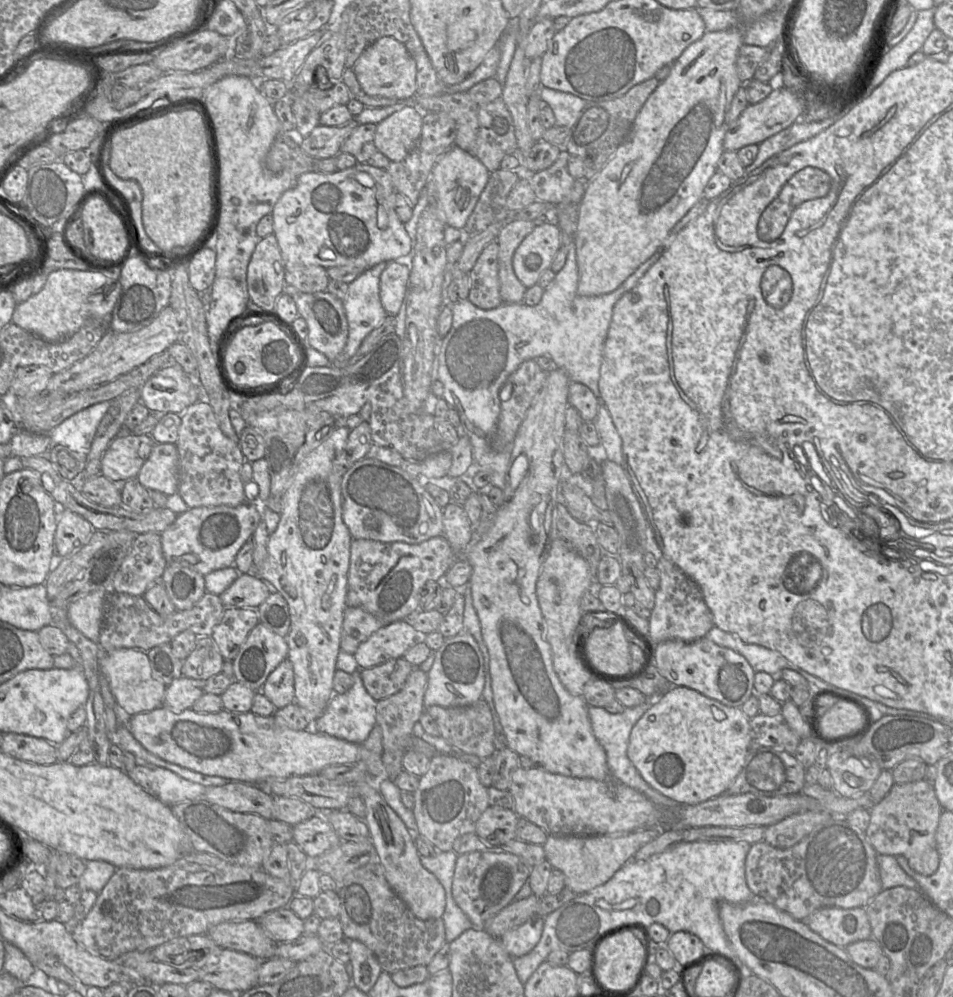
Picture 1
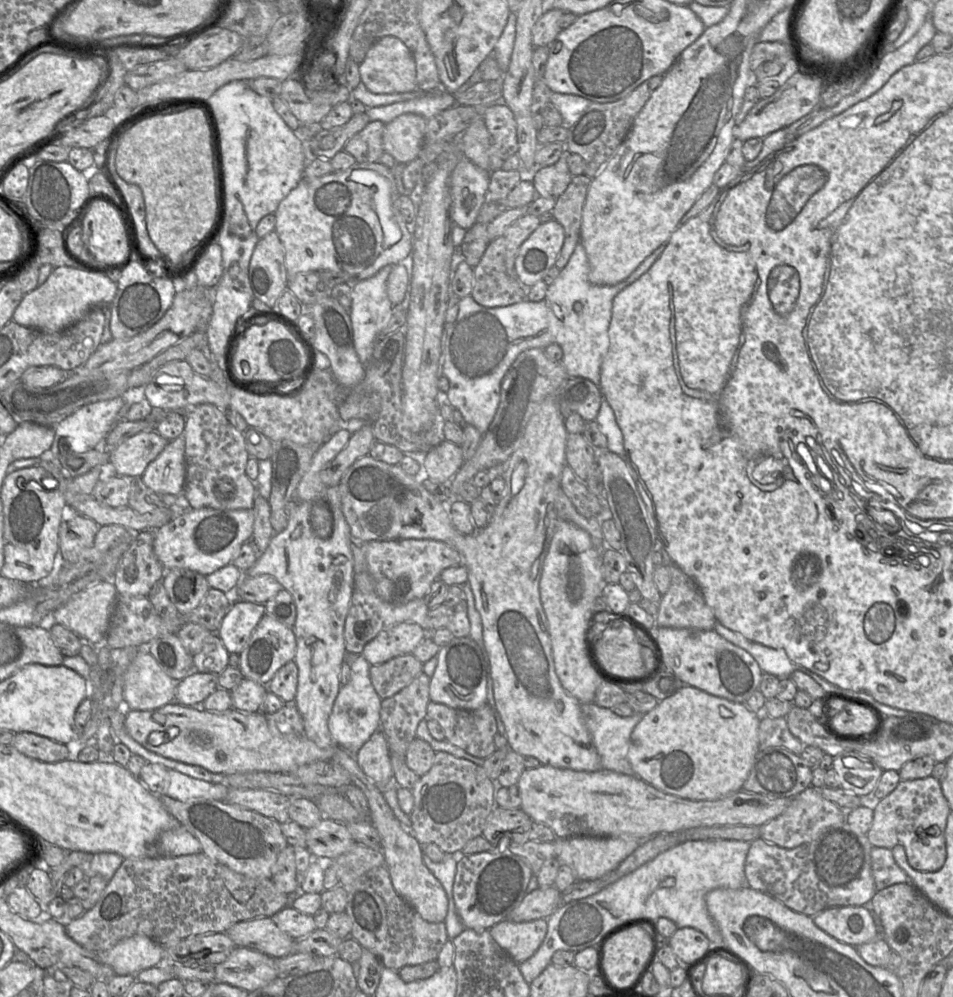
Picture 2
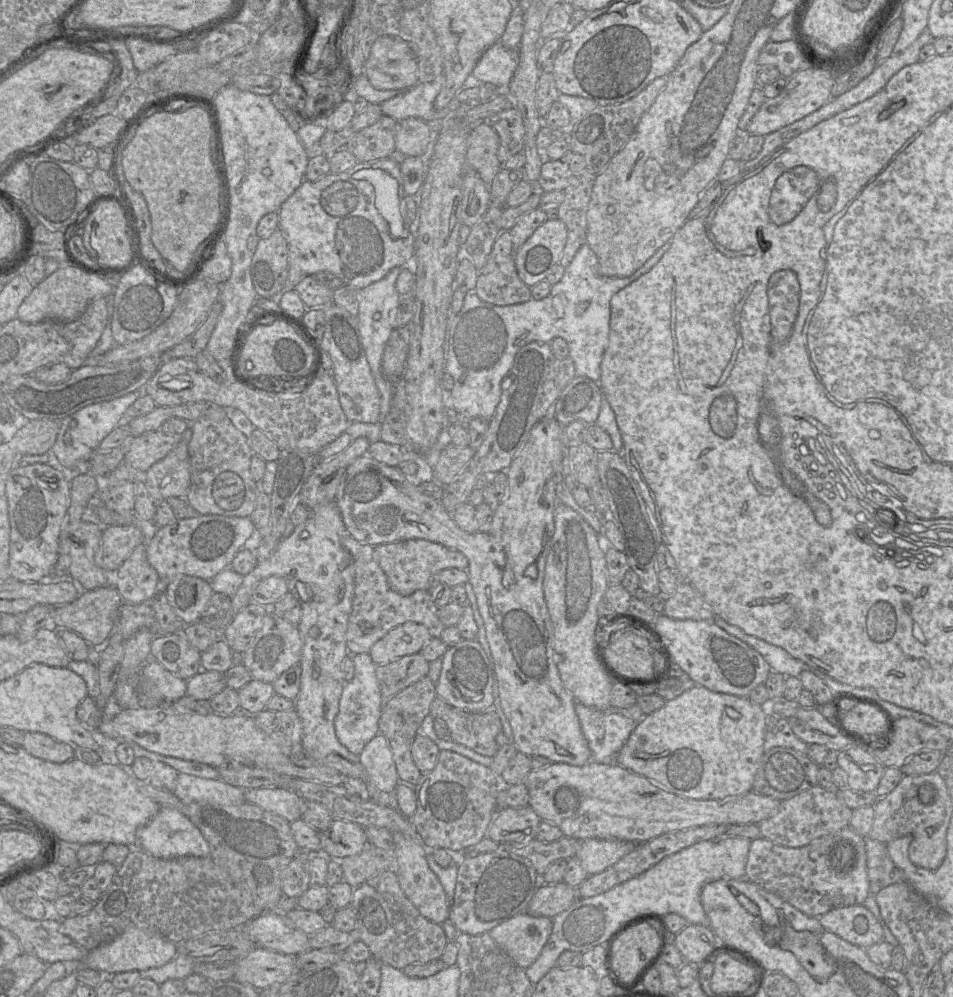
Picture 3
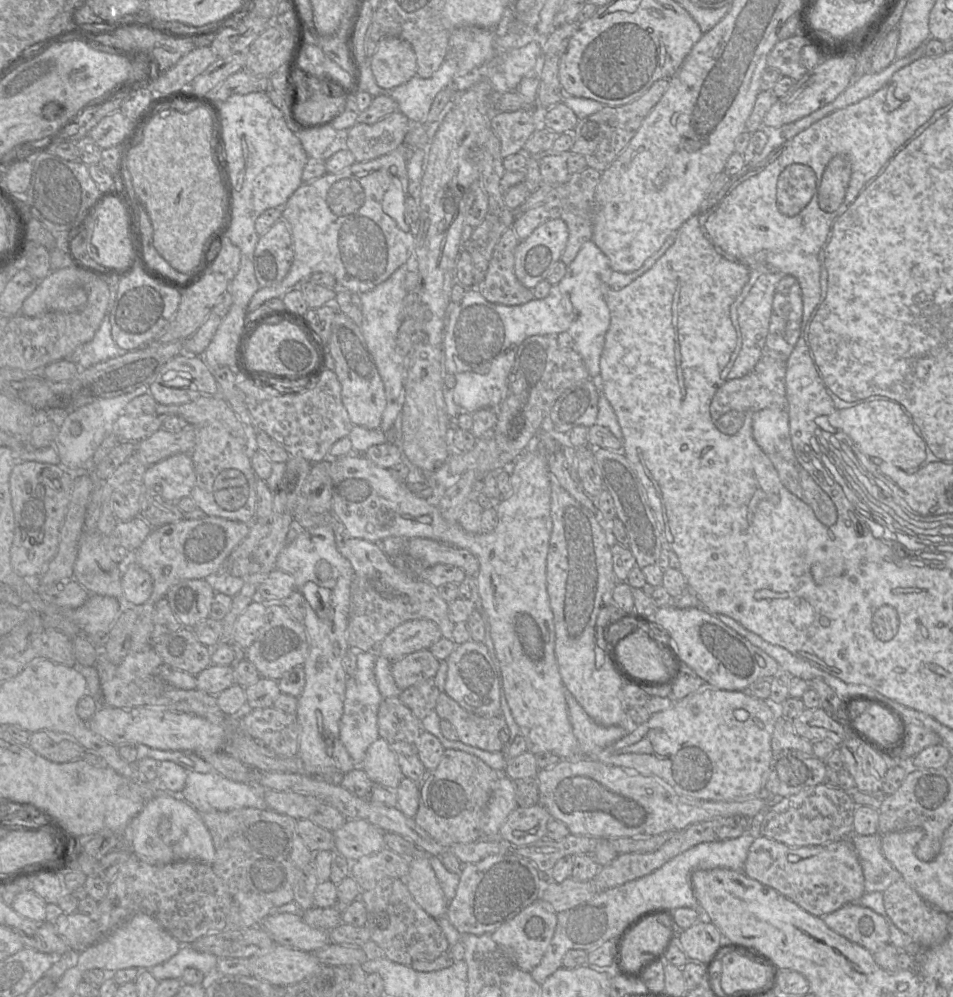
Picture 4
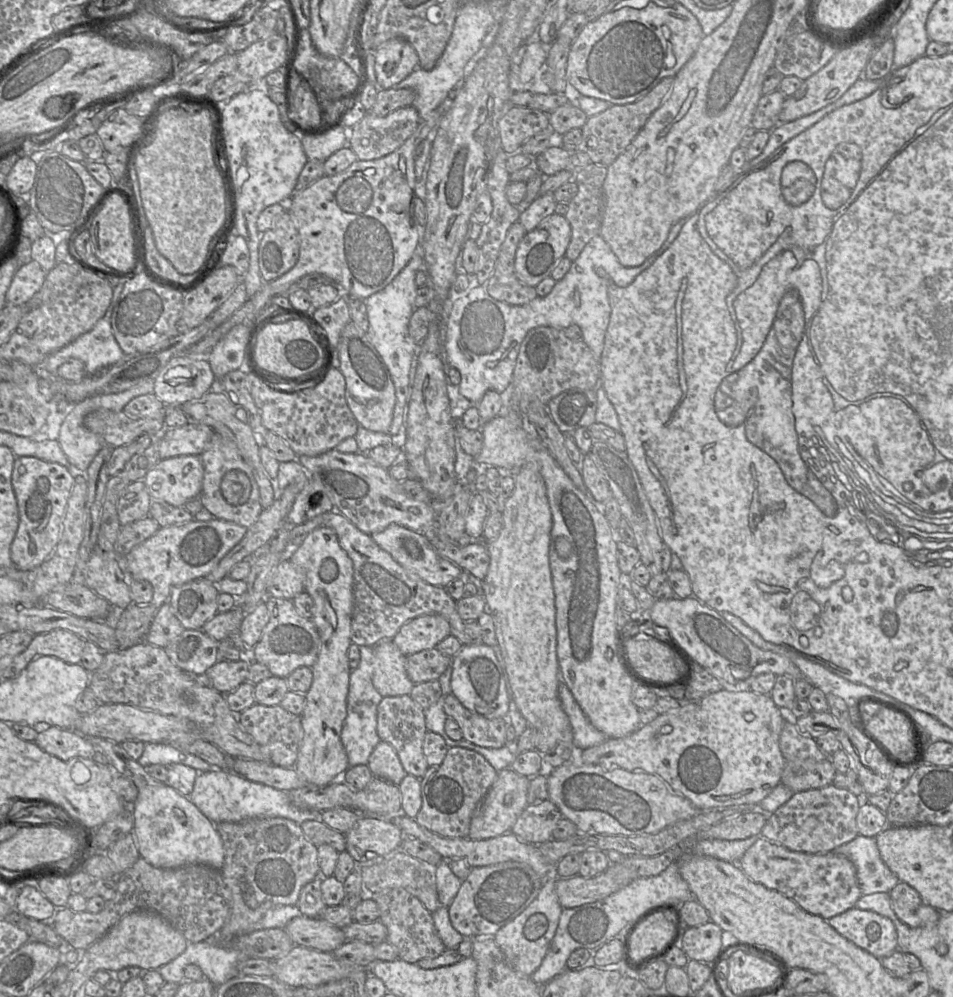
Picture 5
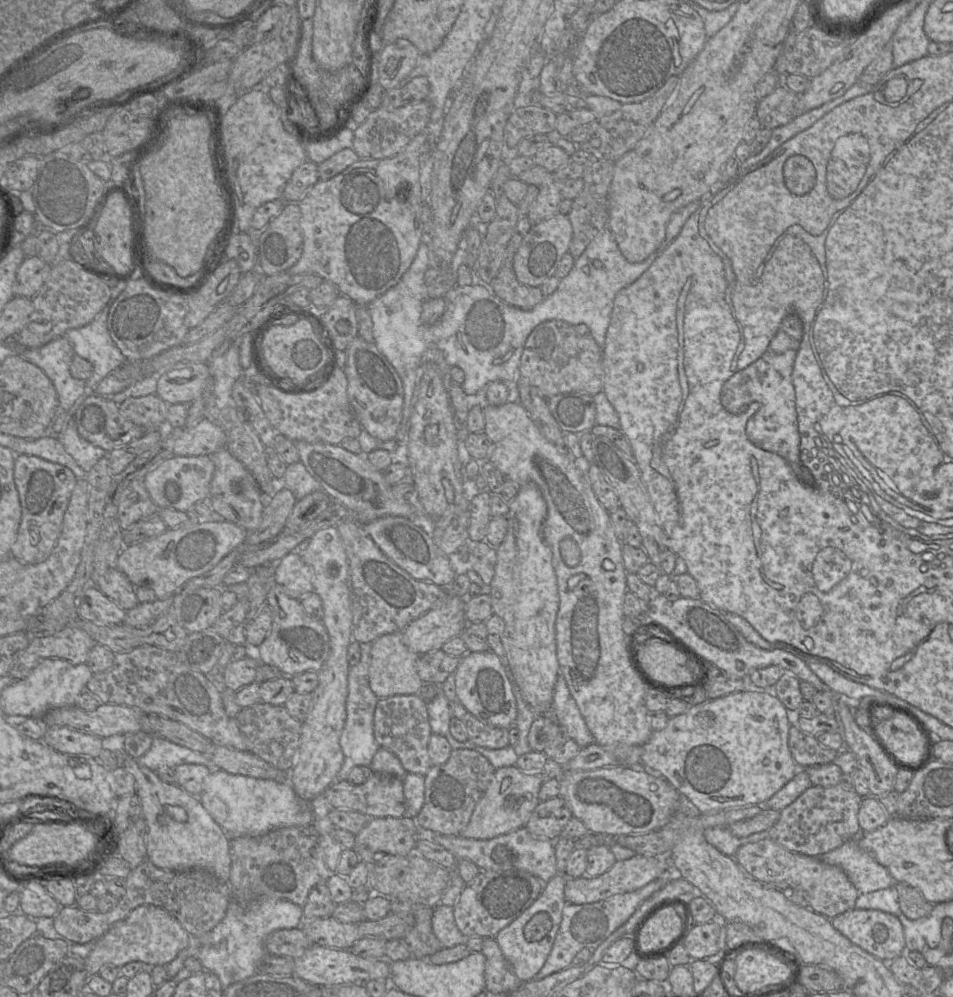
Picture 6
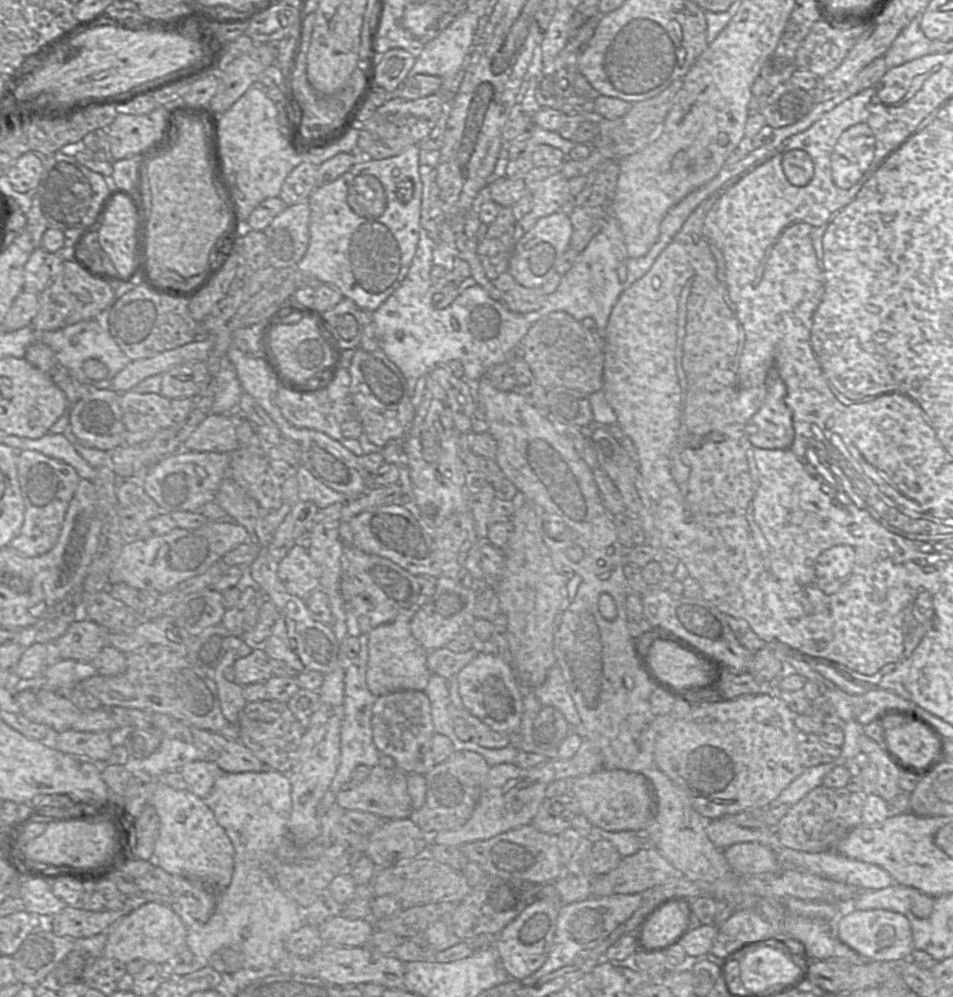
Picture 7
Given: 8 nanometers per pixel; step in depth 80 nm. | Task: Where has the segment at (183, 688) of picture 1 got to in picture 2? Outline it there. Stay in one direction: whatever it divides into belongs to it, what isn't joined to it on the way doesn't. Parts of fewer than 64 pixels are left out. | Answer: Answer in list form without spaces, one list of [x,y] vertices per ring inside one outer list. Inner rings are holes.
[[[193,670],[178,682],[175,701],[188,707],[201,706],[202,702],[217,689],[217,676]]]

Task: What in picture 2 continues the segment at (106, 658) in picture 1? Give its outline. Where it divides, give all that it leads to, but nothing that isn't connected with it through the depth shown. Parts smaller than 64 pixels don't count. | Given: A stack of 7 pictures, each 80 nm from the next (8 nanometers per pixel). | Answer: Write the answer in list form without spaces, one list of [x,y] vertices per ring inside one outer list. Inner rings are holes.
[[[147,647],[139,648],[124,675],[124,707],[154,710],[174,702],[178,682],[162,670]]]

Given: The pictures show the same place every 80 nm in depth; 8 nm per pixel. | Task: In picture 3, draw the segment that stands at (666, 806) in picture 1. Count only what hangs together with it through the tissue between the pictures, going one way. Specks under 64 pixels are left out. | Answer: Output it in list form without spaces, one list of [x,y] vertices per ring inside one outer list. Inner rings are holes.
[[[580,702],[575,704],[575,712],[588,743],[591,760],[614,763],[637,722],[624,717],[618,710],[601,710]]]

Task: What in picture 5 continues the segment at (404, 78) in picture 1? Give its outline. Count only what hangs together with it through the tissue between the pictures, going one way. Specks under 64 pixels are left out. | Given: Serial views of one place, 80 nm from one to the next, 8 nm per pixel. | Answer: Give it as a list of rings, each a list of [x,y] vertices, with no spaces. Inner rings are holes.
[[[390,39],[375,50],[375,75],[382,89],[390,89],[419,67],[413,46],[403,39]]]

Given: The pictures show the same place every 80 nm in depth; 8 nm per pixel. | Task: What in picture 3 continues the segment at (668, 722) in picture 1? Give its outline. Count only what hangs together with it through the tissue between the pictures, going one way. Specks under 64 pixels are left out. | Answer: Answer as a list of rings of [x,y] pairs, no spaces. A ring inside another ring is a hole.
[[[696,685],[678,697],[666,701],[663,707],[644,715],[637,722],[635,729],[630,734],[629,738],[622,746],[616,756],[615,763],[620,764],[627,770],[638,775],[644,776],[654,783],[660,785],[664,789],[686,798],[709,800],[709,799],[724,799],[730,796],[737,796],[752,791],[753,781],[757,772],[760,759],[764,753],[764,739],[766,729],[766,718],[769,714],[767,706],[761,706],[751,702],[748,697],[740,697],[732,694],[713,692],[704,686]]]

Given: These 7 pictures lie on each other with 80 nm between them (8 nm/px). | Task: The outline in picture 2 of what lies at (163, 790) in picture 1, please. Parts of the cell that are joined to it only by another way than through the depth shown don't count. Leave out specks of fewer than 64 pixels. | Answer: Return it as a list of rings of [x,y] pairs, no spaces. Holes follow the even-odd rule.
[[[169,769],[170,783],[165,795],[186,802],[191,799],[225,801],[230,788],[222,783],[210,783]]]

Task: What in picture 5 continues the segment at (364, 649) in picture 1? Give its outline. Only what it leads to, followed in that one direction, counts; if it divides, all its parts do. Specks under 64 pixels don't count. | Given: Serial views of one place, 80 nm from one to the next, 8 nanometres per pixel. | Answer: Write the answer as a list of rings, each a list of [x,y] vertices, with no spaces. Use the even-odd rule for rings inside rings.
[[[429,614],[406,622],[392,638],[392,641],[407,657],[423,650],[435,648],[449,635],[451,635],[451,627],[448,621],[439,614]]]

